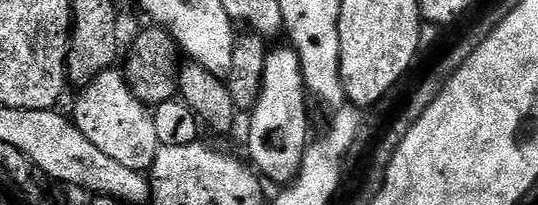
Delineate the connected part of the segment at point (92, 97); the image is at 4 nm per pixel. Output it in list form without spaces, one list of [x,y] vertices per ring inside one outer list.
[[[110,70],[99,74],[80,92],[82,94],[71,111],[71,119],[83,138],[103,150],[103,154],[109,155],[114,162],[142,174],[148,173],[157,161],[157,151],[161,149],[159,134],[155,134],[152,111],[139,102],[135,94],[131,94],[124,71]]]

